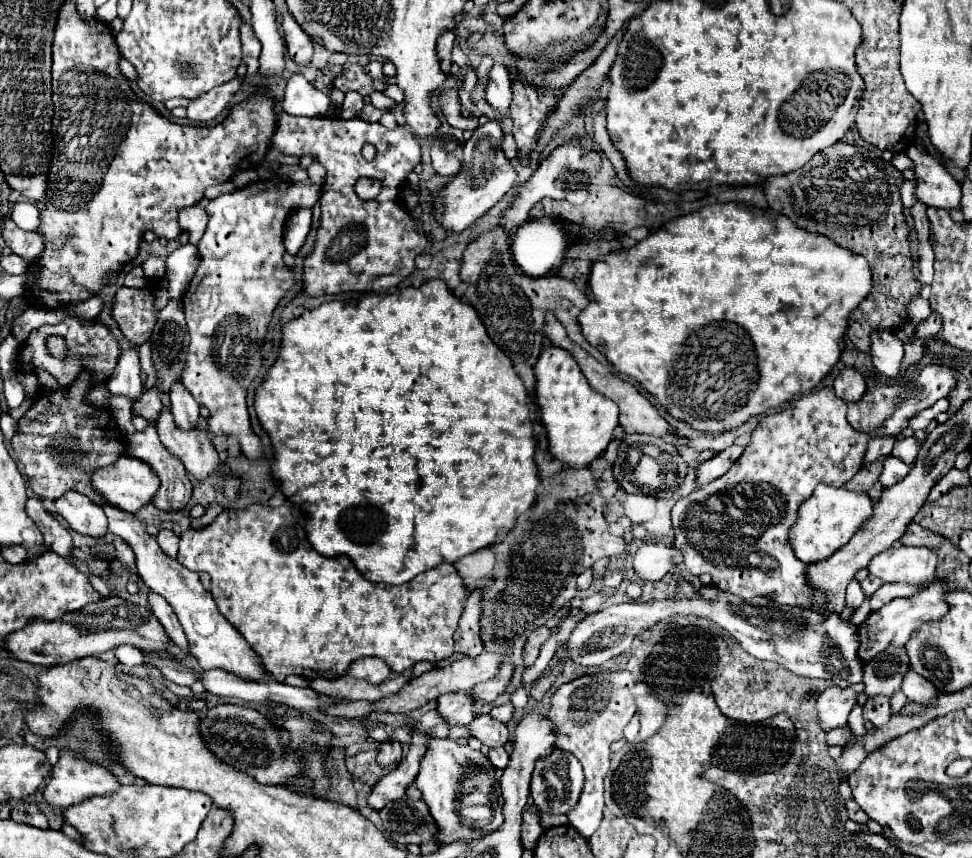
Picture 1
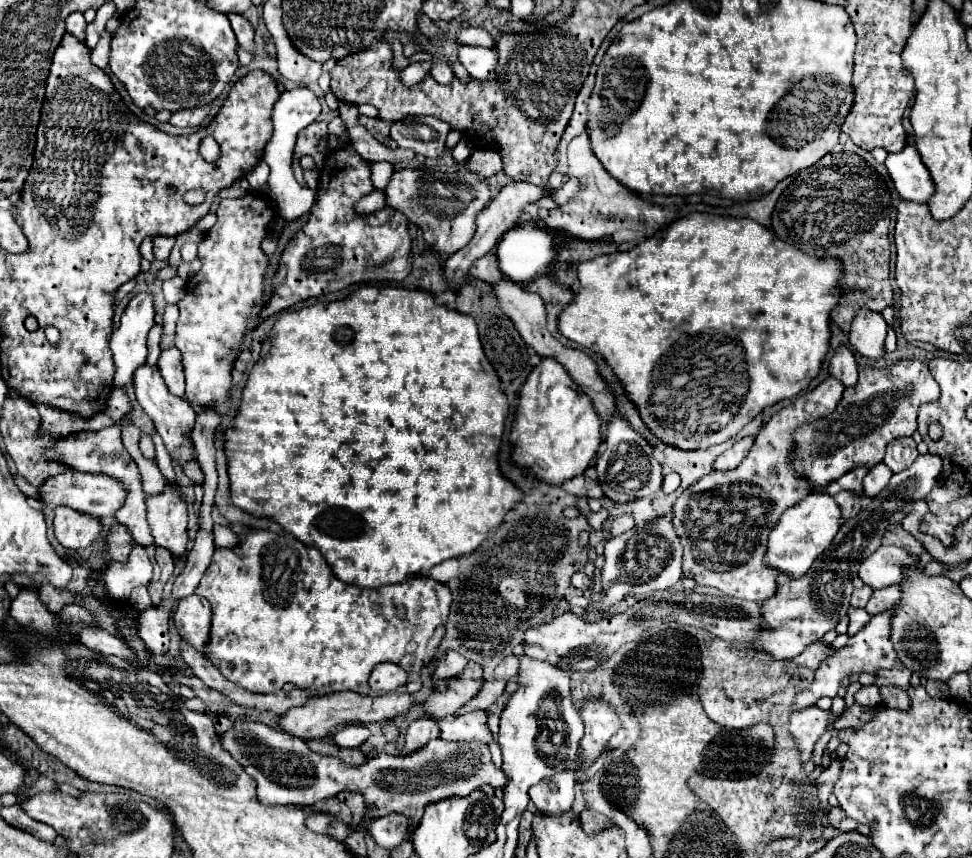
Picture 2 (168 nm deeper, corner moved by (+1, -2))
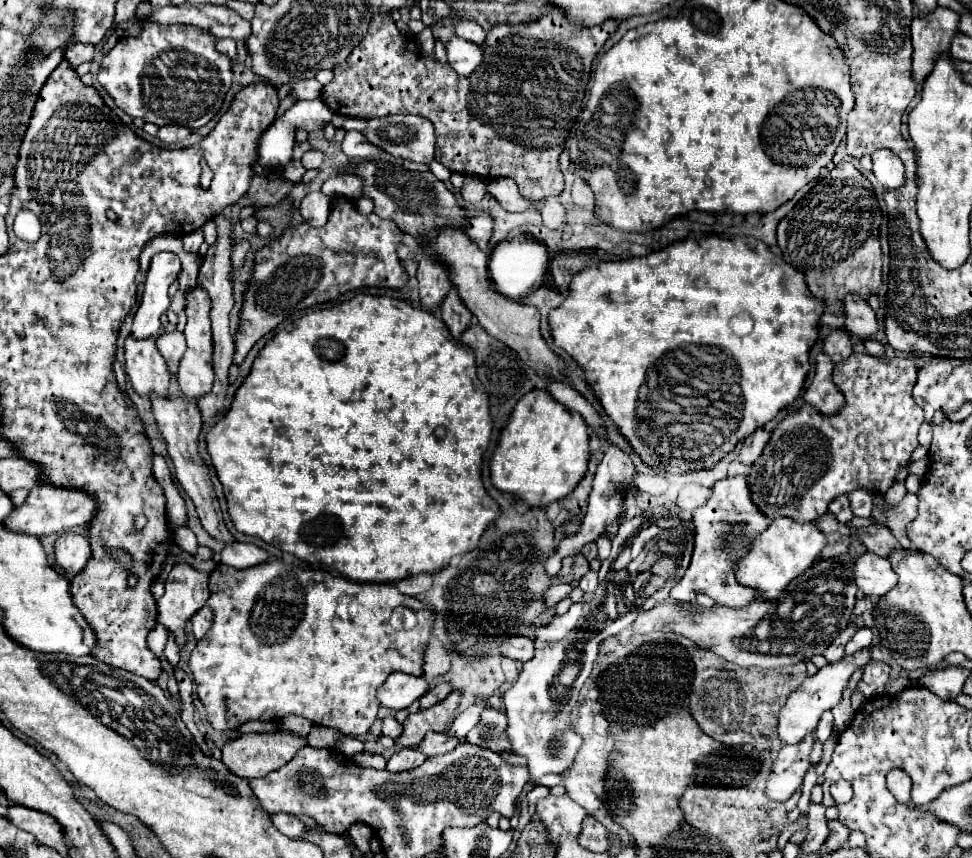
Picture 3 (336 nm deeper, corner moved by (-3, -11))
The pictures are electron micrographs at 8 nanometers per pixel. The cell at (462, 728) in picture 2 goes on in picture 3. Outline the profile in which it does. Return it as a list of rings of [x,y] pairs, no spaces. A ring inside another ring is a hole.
[[[428,733],[418,745],[418,751],[422,751],[426,757],[436,757],[452,751],[452,747],[458,745],[458,739],[448,737],[446,733]]]

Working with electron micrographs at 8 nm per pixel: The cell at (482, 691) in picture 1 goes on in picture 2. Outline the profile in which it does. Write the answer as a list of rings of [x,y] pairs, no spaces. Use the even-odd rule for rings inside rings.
[[[470,662],[460,674],[460,682],[456,686],[448,686],[442,694],[430,694],[424,702],[426,714],[432,718],[444,718],[448,714],[456,714],[464,704],[468,704],[484,684],[484,670],[478,662]]]

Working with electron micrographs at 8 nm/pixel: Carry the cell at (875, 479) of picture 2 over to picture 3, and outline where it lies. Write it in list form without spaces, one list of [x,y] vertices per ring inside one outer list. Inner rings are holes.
[[[852,491],[848,495],[850,505],[852,505],[852,513],[856,517],[870,517],[872,511],[872,491]]]

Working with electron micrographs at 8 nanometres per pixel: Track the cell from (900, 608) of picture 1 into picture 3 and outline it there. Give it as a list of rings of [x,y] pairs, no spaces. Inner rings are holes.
[[[860,651],[860,655],[844,657],[838,663],[830,663],[830,665],[822,667],[816,675],[808,677],[796,691],[792,691],[786,705],[776,713],[776,719],[778,719],[776,733],[778,733],[780,743],[794,745],[794,743],[800,743],[808,733],[814,733],[822,713],[842,701],[842,691],[848,685],[848,679],[854,673],[854,669],[864,669],[864,665],[868,661],[870,661],[870,651]]]

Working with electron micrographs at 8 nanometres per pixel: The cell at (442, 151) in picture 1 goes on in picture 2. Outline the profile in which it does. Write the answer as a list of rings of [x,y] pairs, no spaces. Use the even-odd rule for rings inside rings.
[[[432,116],[404,118],[392,124],[390,136],[400,148],[414,150],[432,160],[440,160],[446,152],[446,136],[450,124]]]

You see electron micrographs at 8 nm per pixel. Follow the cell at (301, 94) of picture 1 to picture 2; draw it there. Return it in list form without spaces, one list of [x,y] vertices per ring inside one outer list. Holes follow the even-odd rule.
[[[296,86],[292,90],[284,90],[280,94],[278,102],[274,104],[274,112],[272,112],[274,134],[272,134],[266,150],[264,150],[264,162],[270,166],[270,178],[268,178],[270,194],[276,200],[278,212],[280,212],[280,216],[286,224],[290,224],[290,222],[298,220],[302,214],[310,212],[310,208],[314,206],[314,200],[316,200],[314,190],[296,182],[296,178],[292,174],[292,152],[294,152],[294,146],[296,146],[298,132],[304,130],[314,120],[318,120],[320,110],[322,110],[322,106],[320,106],[318,96],[306,86]]]

